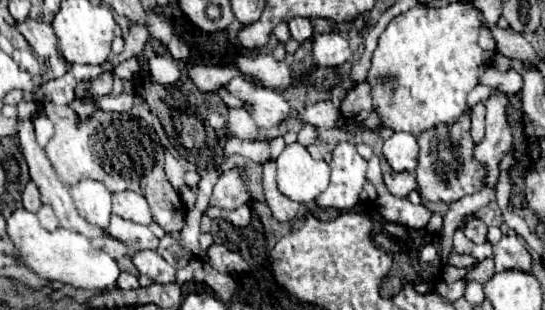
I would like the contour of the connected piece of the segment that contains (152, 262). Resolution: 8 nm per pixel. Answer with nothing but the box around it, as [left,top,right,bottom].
[132,250,174,284]

